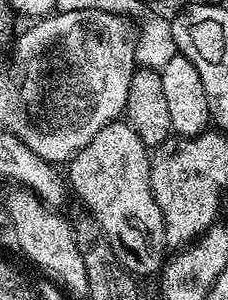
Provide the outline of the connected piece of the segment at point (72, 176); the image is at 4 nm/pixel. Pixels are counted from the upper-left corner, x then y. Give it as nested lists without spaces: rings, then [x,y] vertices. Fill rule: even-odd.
[[[124,119],[113,121],[79,155],[75,155],[72,161],[68,162],[67,181],[77,192],[77,197],[82,201],[87,213],[97,221],[103,235],[110,243],[111,251],[117,256],[119,264],[127,272],[133,274],[137,279],[149,277],[158,272],[167,260],[167,246],[165,243],[165,224],[163,215],[159,211],[159,203],[155,203],[155,195],[151,192],[151,175],[149,174],[150,150],[135,135],[135,131]]]

